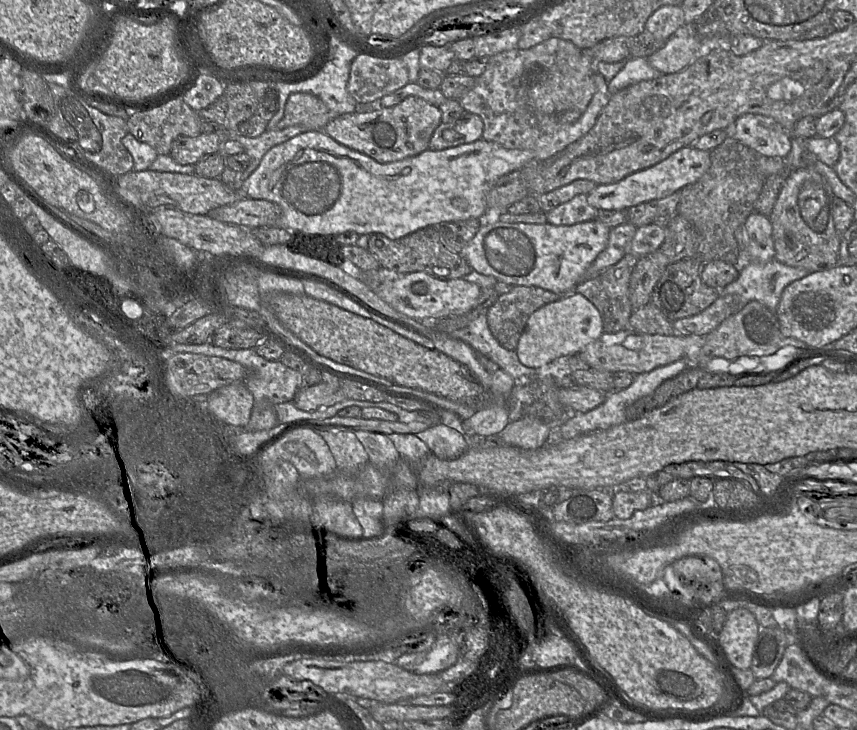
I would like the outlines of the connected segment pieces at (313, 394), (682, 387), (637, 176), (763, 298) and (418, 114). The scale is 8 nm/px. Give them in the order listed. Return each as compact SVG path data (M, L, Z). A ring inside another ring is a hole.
M323 366L323 380L319 384L311 387L302 387L296 393L293 403L298 409L302 411L315 411L320 407L328 407L346 399L346 396L340 387L339 378L325 371L325 367L327 366Z
M691 365L686 371L680 373L678 376L663 382L653 393L638 399L630 404L625 410L625 420L634 421L641 418L647 412L661 407L664 403L667 403L671 396L679 396L683 393L689 392L695 388L697 389L710 389L717 387L729 387L729 386L759 386L768 383L772 383L783 371L787 370L787 365L783 369L769 372L767 374L752 374L746 377L740 377L737 374L730 374L725 372L711 372L700 369L697 366Z
M686 146L671 154L665 160L634 172L619 182L597 185L587 195L587 203L597 210L627 210L641 203L655 202L676 192L687 185L697 182L710 168L710 151Z
M775 258L766 262L744 262L736 280L720 290L720 295L733 295L739 299L739 310L750 301L758 301L776 313L783 290L792 282L809 275L804 268L787 266Z
M409 96L392 107L337 116L326 124L323 131L338 143L379 163L390 163L427 150L434 130L441 123L441 116L438 106L420 97Z

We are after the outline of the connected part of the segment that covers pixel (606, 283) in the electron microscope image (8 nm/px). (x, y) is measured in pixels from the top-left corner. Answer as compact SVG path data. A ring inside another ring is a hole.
M626 254L597 277L579 282L575 292L585 296L598 309L604 333L628 328L632 305L629 297L630 276L639 257Z

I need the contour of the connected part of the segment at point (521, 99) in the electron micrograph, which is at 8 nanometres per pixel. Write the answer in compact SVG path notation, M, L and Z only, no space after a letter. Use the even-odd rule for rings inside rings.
M553 36L528 49L516 48L495 54L489 58L489 62L483 74L476 78L476 84L473 89L459 100L460 104L465 111L476 114L482 119L482 139L498 143L509 149L529 150L533 152L536 162L546 161L562 152L565 148L581 139L590 131L603 108L607 105L610 93L608 90L608 82L601 74L594 70L593 64L595 93L590 103L579 119L572 123L561 123L555 116L541 113L529 104L528 88L531 84L531 72L540 67L551 66L555 58L581 55L582 50L571 41Z

